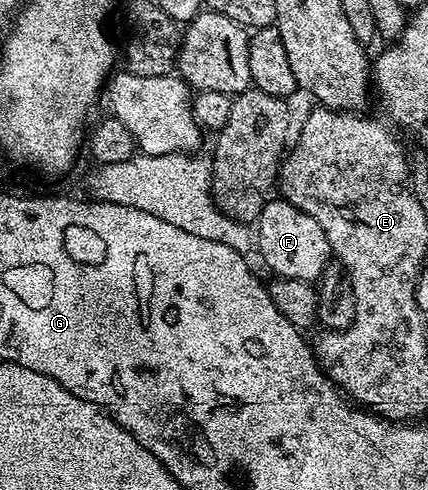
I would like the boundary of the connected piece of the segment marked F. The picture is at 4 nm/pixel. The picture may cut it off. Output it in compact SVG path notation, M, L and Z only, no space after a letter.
M270 200L265 210L261 210L257 227L257 252L259 248L260 258L275 271L276 277L315 282L333 258L327 232L321 230L317 218L309 218L305 210L297 210L297 206L287 200Z

